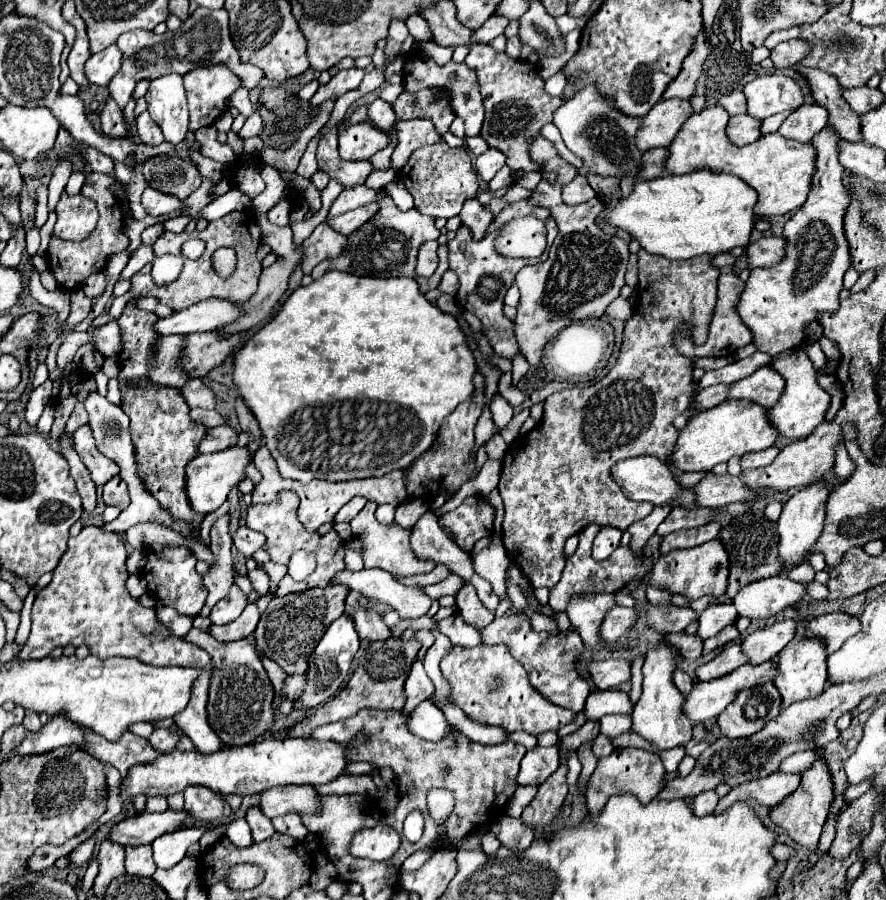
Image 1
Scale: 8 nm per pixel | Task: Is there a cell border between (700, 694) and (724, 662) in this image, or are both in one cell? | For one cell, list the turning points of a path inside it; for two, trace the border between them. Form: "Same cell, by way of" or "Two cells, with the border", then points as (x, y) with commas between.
Two cells, with the border (697, 681), (722, 678), (722, 676), (730, 674), (736, 668), (742, 667), (747, 663)

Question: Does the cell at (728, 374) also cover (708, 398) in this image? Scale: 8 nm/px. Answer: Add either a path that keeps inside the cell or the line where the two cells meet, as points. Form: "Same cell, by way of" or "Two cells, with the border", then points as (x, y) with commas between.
Two cells, with the border (696, 387), (704, 389), (718, 384), (729, 385)

